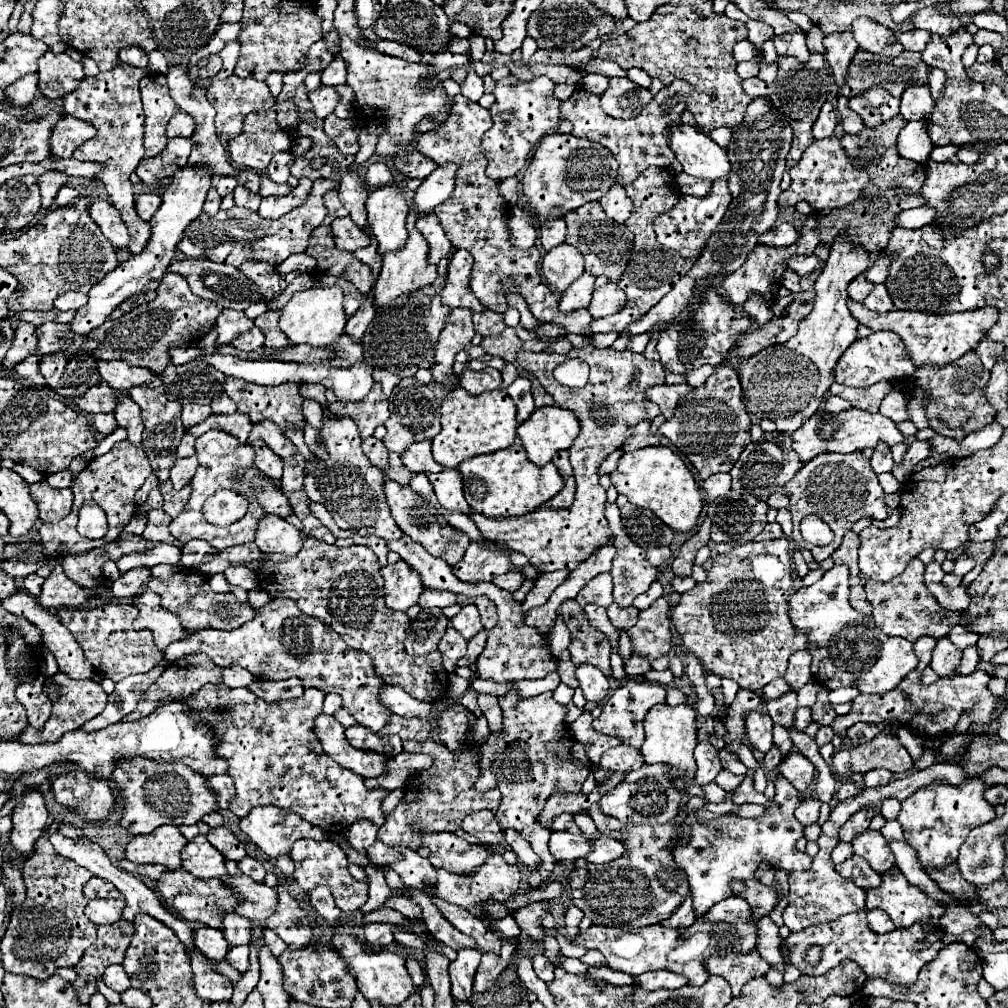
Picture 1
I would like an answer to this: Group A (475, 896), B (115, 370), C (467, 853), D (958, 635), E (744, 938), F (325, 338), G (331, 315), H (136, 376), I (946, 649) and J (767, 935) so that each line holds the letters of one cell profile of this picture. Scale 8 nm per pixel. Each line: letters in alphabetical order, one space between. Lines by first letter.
A
B H
C
D
E
F G
I
J

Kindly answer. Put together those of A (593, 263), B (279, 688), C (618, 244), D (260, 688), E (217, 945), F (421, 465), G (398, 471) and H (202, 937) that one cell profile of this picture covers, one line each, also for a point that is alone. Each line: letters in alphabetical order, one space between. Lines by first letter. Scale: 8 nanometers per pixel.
A C
B D
E H
F
G

